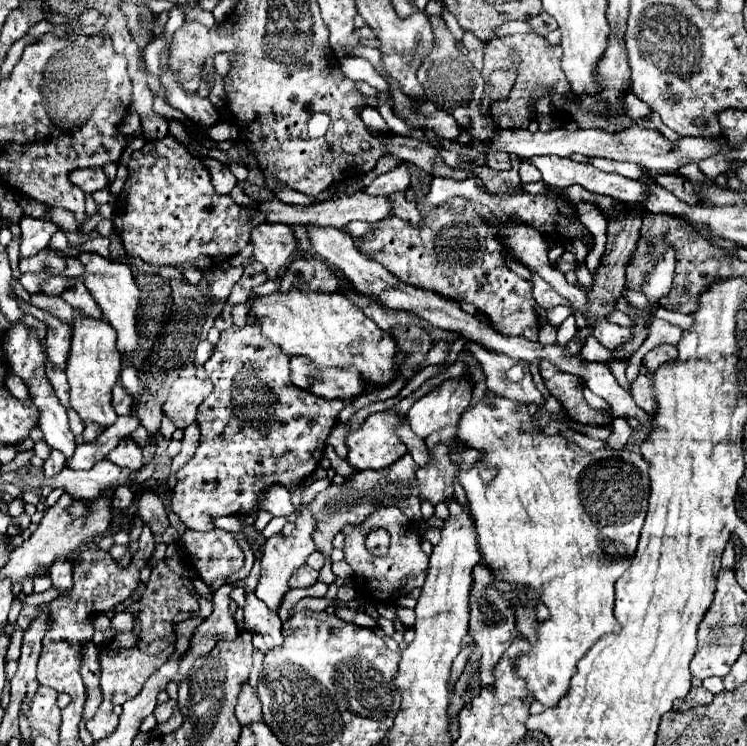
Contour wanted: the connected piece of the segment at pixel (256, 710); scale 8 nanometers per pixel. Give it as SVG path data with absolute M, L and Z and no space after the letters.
M246 685L242 689L242 695L238 697L238 705L236 705L236 719L238 723L244 725L252 725L252 723L260 723L262 721L262 711L260 711L260 701L256 697L256 693L252 691L250 685Z

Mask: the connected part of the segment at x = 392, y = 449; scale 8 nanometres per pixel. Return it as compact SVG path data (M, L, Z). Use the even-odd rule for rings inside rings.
M394 411L372 413L366 421L348 433L346 461L354 471L382 469L406 453L406 445L394 435L394 423L402 419Z

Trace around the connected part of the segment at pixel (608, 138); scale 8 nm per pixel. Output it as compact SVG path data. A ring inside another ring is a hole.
M630 127L630 131L622 131L622 135L606 135L606 131L566 131L566 129L556 129L548 133L530 133L528 129L518 129L518 131L498 131L498 147L502 151L512 151L518 157L534 157L534 155L560 155L560 157L570 157L572 153L582 153L586 157L606 157L614 161L632 161L636 165L642 165L650 173L658 171L678 171L682 165L682 159L692 159L700 161L706 159L706 155L714 155L718 147L724 147L726 141L724 137L720 141L712 139L702 139L702 137L680 137L676 145L672 145L662 133L658 131L646 131L638 127Z

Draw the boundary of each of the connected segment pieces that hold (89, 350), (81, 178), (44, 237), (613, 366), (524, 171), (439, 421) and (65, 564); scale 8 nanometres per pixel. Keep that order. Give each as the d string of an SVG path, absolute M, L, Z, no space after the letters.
M74 311L72 349L70 363L66 367L70 383L70 405L84 423L96 423L100 429L106 429L116 421L116 411L112 407L112 387L120 377L122 357L118 357L118 351L114 351L114 343L116 331L104 319L86 319L86 315L78 315L78 311Z
M86 167L86 169L76 169L70 173L70 181L78 185L84 193L94 193L102 191L108 187L108 177L102 167Z
M22 215L20 229L22 229L20 257L30 257L30 255L40 253L50 243L50 237L60 227L52 221L42 221L42 219L34 219L30 215Z
M610 361L609 368L618 381L620 386L624 387L624 389L629 390L629 386L625 386L625 370L628 366L628 361Z
M522 163L520 165L520 179L522 179L522 183L536 183L542 177L538 175L538 171L534 171L534 167L528 167L528 163Z
M464 375L454 381L444 381L420 397L406 413L412 431L420 439L426 439L434 431L440 431L448 425L458 425L462 411L470 405L472 385L470 375Z
M64 559L62 563L54 563L54 567L50 569L50 579L52 579L52 587L58 591L58 599L66 597L66 593L72 587L72 563L74 559Z

